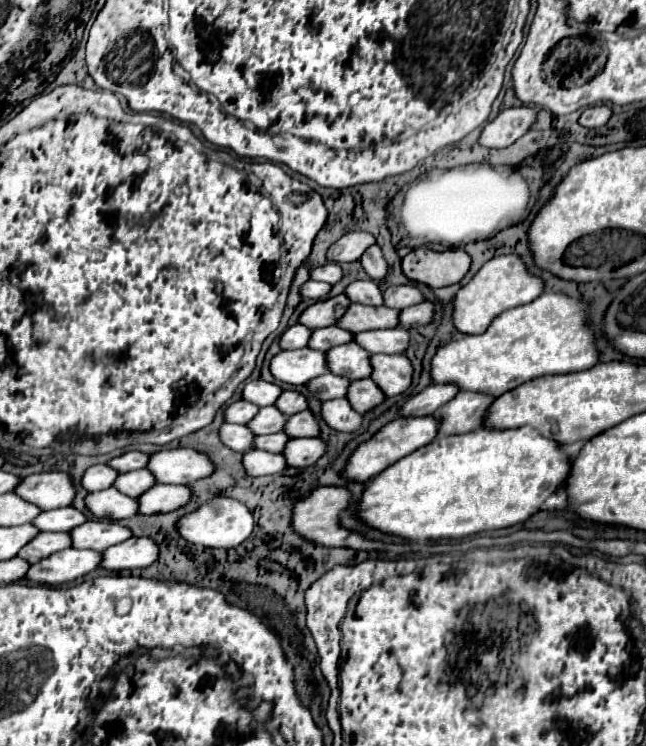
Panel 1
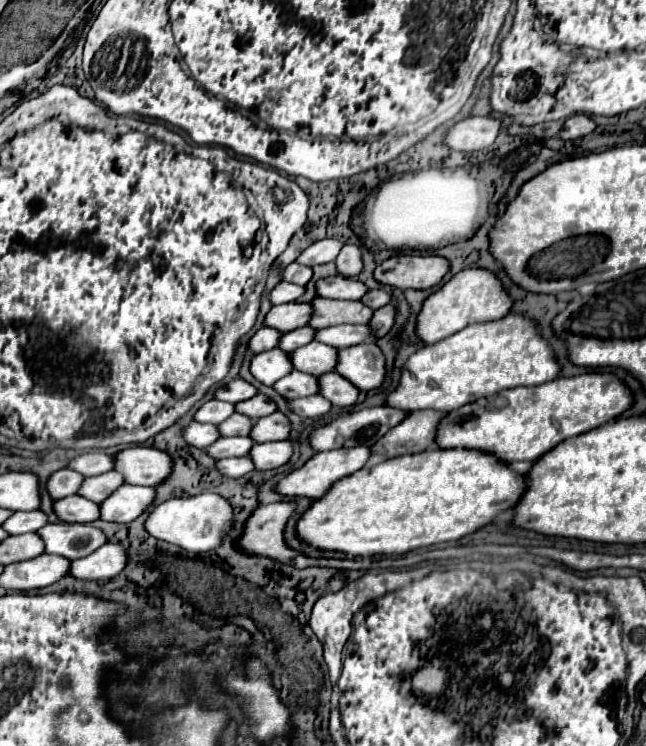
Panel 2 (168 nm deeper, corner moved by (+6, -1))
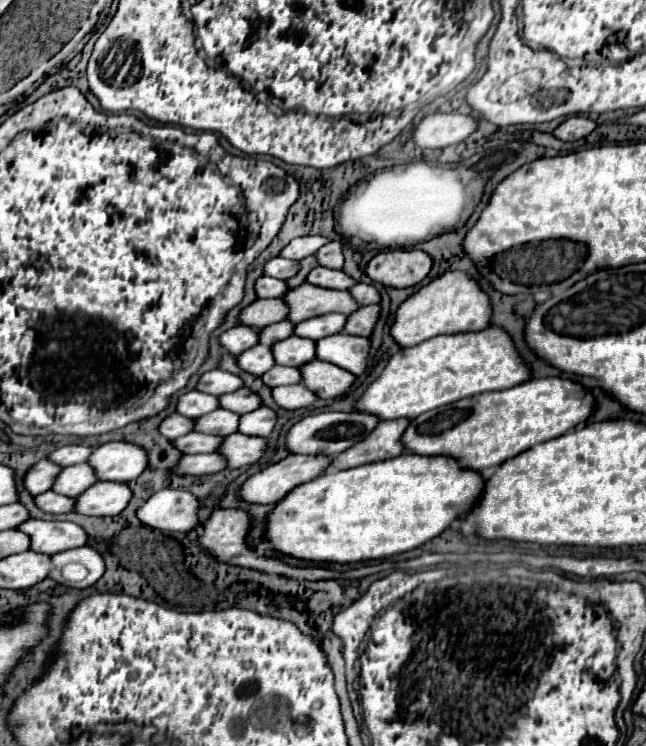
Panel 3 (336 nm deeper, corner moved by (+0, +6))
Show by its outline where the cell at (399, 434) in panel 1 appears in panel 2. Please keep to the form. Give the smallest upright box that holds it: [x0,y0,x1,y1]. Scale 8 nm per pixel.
[275,446,371,498]

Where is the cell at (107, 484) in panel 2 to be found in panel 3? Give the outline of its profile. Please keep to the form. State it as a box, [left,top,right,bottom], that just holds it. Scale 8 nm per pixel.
[53,463,99,497]

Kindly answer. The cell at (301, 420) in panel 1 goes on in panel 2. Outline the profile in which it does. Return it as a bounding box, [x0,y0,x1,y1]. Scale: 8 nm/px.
[249,412,291,444]

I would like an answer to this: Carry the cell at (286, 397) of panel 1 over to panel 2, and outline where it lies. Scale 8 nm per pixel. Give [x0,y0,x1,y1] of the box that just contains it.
[235,394,277,418]

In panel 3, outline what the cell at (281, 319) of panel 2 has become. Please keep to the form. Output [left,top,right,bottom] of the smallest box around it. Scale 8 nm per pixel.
[241,299,289,329]

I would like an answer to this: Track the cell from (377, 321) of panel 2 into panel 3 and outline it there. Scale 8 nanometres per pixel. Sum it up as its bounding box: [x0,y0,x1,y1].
[345,305,381,337]

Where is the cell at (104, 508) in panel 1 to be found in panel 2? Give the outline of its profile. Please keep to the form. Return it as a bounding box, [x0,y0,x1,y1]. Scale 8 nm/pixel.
[53,494,99,524]

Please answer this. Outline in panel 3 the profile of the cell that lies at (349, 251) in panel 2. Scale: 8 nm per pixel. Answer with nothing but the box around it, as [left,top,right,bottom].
[315,241,345,269]

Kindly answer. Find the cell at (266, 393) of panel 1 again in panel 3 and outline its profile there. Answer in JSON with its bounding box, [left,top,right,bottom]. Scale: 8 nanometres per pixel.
[197,369,243,395]

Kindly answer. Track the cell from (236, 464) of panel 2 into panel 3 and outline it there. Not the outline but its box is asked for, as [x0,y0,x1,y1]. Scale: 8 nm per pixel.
[175,453,227,475]

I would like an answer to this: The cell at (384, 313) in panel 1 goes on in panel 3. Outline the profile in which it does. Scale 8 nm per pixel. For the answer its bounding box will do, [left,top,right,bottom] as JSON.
[283,283,361,323]

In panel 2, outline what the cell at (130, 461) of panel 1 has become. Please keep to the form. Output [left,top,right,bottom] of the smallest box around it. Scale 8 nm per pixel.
[69,452,113,476]

